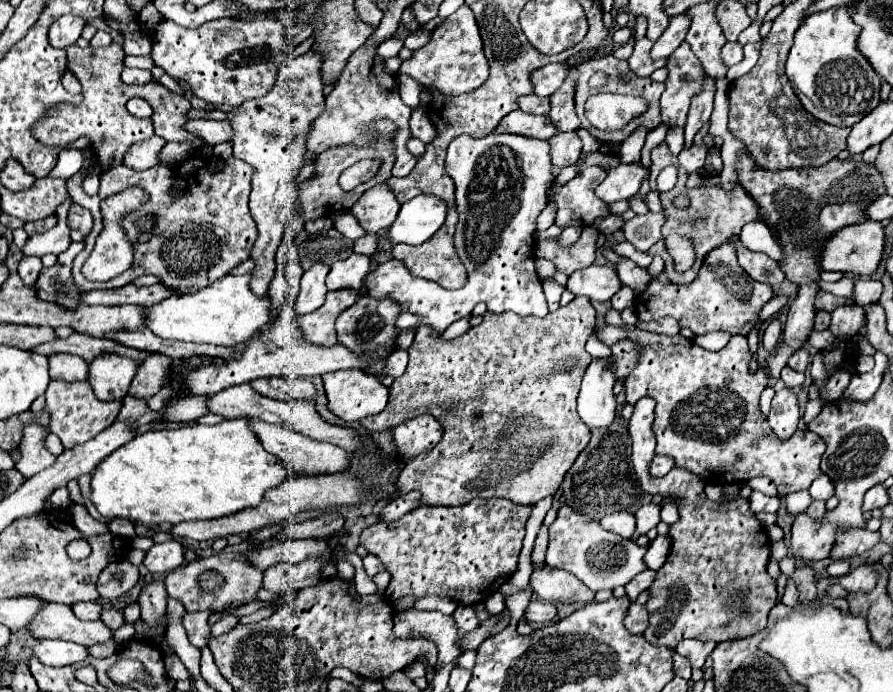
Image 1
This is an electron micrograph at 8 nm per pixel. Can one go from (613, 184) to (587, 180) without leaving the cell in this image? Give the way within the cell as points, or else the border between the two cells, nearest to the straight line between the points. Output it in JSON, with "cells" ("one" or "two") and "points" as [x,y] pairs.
{"cells":"two","points":[[607,172],[607,177],[594,189],[594,193],[604,203],[609,204]]}

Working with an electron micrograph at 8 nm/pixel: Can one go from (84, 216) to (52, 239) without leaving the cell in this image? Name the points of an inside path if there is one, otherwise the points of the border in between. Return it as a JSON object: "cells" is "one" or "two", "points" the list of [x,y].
{"cells":"two","points":[[73,242],[71,238],[71,229],[69,228],[67,221],[68,211],[70,211],[72,204],[74,204]]}

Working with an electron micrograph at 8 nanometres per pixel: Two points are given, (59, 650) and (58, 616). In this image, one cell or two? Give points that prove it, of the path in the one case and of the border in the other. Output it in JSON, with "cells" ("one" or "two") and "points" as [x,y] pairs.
{"cells":"two","points":[[38,639],[61,639],[64,641],[72,642],[73,644],[83,645],[87,648]]}

